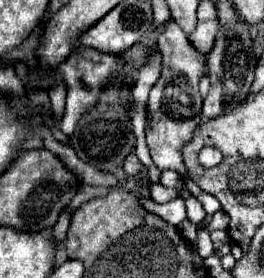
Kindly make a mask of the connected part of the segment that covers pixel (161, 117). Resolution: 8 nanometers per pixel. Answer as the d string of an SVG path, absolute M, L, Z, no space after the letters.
M169 18L161 32L157 34L157 48L163 56L163 72L161 78L155 82L149 94L149 120L145 126L145 136L147 136L147 146L151 150L153 164L163 172L163 170L175 170L181 174L185 186L197 196L197 200L203 204L207 216L213 216L219 210L219 200L207 192L203 192L199 186L187 176L187 168L183 162L183 146L191 142L195 128L201 122L201 102L203 98L199 96L199 80L205 72L205 56L201 56L193 44L187 40L187 34L179 30L177 22Z

